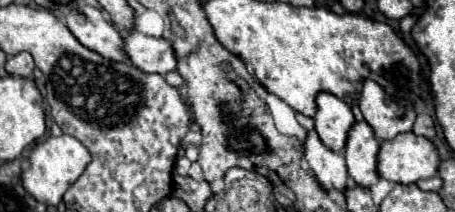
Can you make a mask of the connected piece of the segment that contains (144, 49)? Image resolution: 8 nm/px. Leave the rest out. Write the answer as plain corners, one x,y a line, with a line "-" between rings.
132,30
132,34
124,32
126,52
130,56
130,62
148,74
168,74
176,70
178,60
176,52
172,48
172,42
166,38
152,38
144,36
138,30

